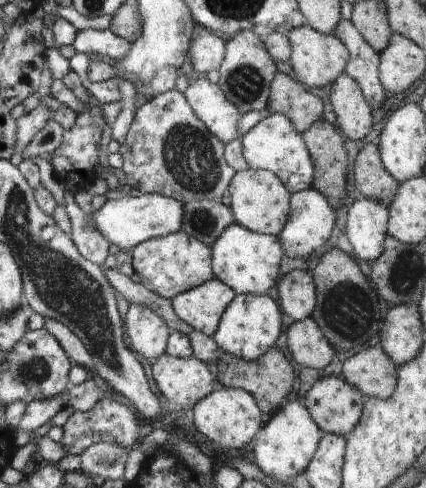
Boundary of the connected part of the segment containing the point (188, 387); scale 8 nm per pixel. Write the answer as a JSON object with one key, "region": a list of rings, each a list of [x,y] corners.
{"region":[[[164,352],[152,364],[159,391],[175,408],[193,408],[214,391],[216,379],[207,365],[194,356],[175,358]]]}

